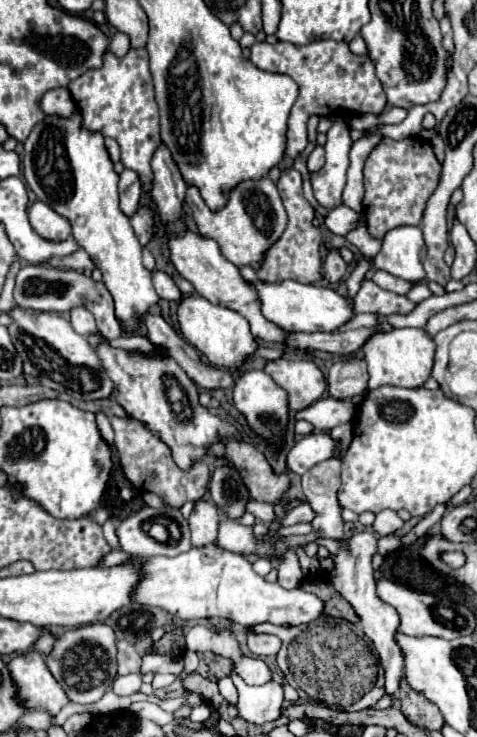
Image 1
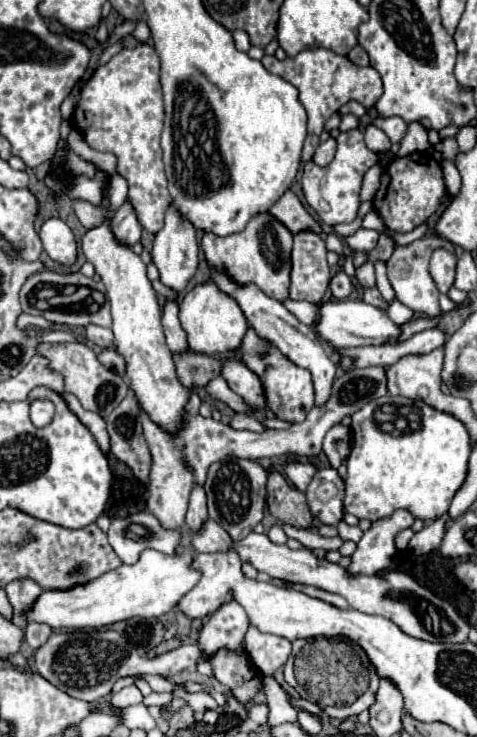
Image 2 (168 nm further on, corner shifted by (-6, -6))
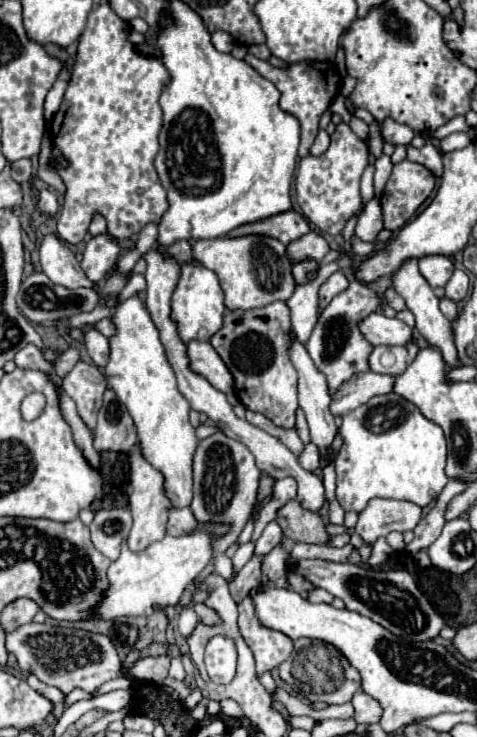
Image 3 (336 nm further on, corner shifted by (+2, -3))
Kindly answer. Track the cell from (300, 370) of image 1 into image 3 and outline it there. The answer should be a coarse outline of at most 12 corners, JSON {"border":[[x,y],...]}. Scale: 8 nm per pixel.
{"border":[[290,309],[228,311],[210,345],[250,411],[294,429]]}

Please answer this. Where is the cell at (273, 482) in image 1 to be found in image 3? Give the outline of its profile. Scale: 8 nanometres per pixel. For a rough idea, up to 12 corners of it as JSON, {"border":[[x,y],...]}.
{"border":[[286,503],[278,511],[284,537],[326,545],[330,535],[318,513]]}

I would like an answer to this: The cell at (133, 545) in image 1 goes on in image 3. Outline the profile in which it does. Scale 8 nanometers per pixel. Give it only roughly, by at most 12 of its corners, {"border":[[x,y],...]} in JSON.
{"border":[[124,507],[100,509],[90,523],[94,547],[110,561],[132,527]]}

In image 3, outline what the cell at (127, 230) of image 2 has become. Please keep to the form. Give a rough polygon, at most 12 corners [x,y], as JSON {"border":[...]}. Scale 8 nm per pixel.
{"border":[[110,235],[92,237],[82,263],[100,285],[116,263],[120,247]]}

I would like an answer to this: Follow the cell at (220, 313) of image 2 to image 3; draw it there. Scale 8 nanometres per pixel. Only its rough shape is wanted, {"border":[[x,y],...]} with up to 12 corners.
{"border":[[180,263],[172,321],[184,343],[222,327],[214,271]]}

